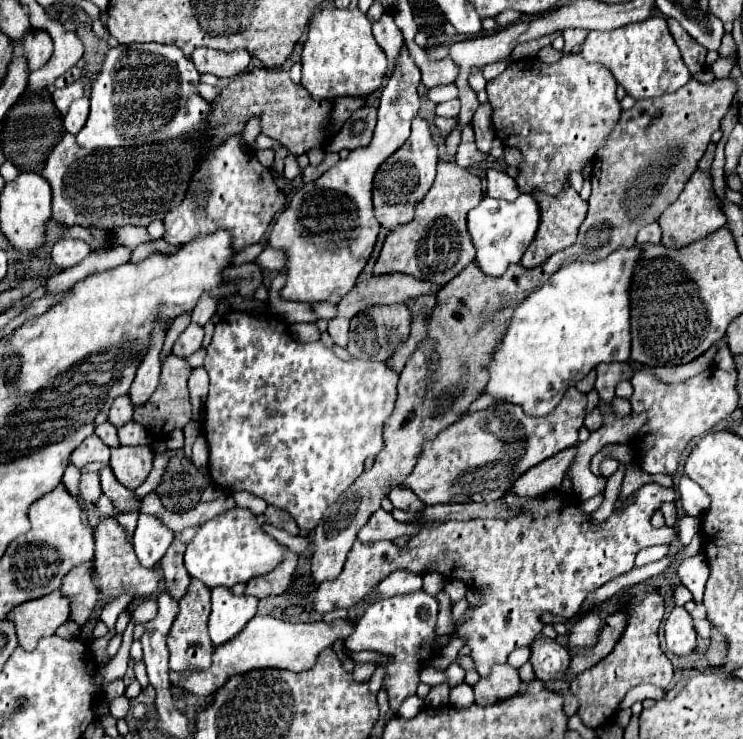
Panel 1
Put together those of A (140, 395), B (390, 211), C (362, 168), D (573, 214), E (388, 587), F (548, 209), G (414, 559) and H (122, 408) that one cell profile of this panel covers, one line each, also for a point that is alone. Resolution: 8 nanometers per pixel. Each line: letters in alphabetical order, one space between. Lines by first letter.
A
B
C
D F
E
G
H

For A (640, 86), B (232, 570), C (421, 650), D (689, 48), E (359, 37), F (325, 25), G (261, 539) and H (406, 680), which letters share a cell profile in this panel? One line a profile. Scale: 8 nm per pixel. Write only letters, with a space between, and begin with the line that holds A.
A
B G
C H
D
E F

